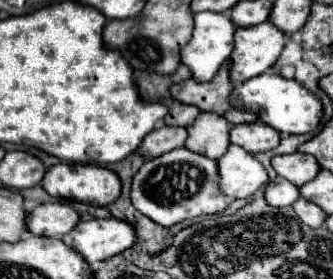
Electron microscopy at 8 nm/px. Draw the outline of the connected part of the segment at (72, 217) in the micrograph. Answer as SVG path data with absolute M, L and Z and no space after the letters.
M43 203L27 213L25 227L39 237L61 237L79 221L79 213L65 203Z

